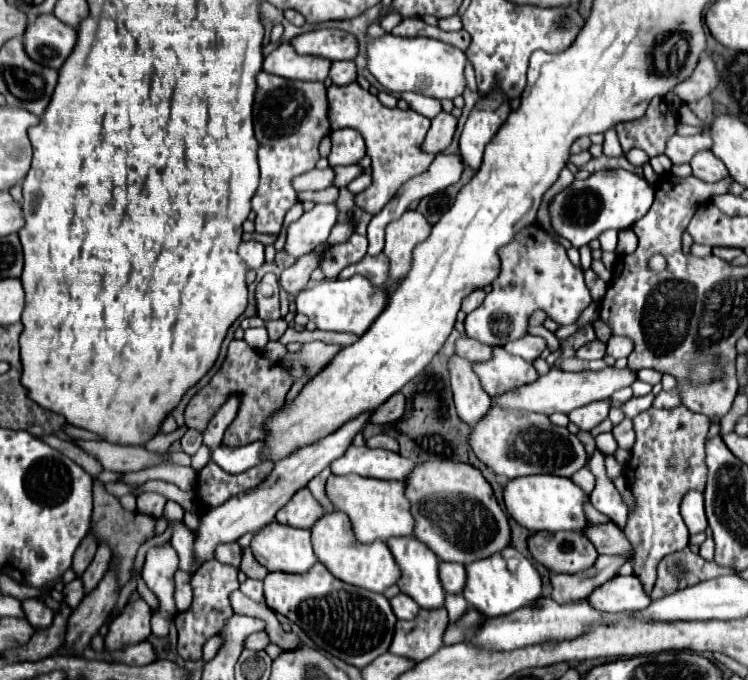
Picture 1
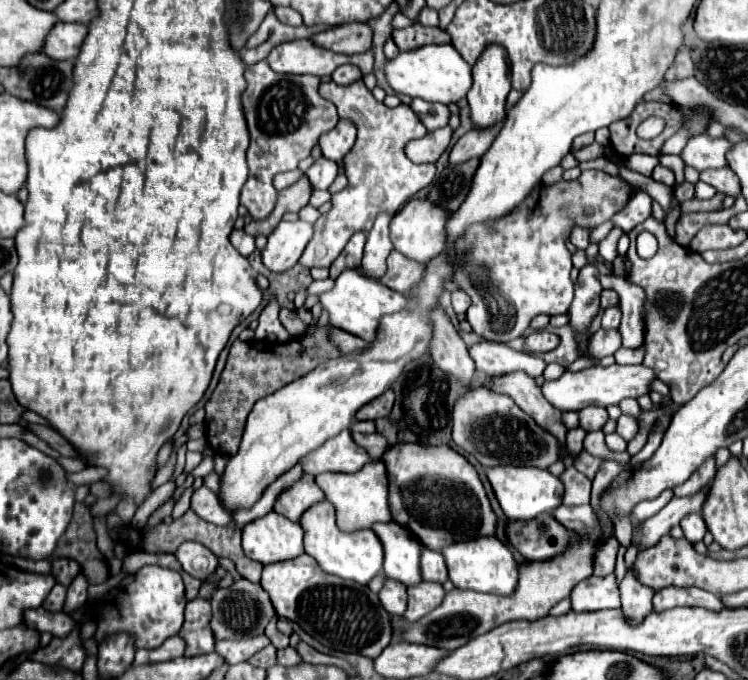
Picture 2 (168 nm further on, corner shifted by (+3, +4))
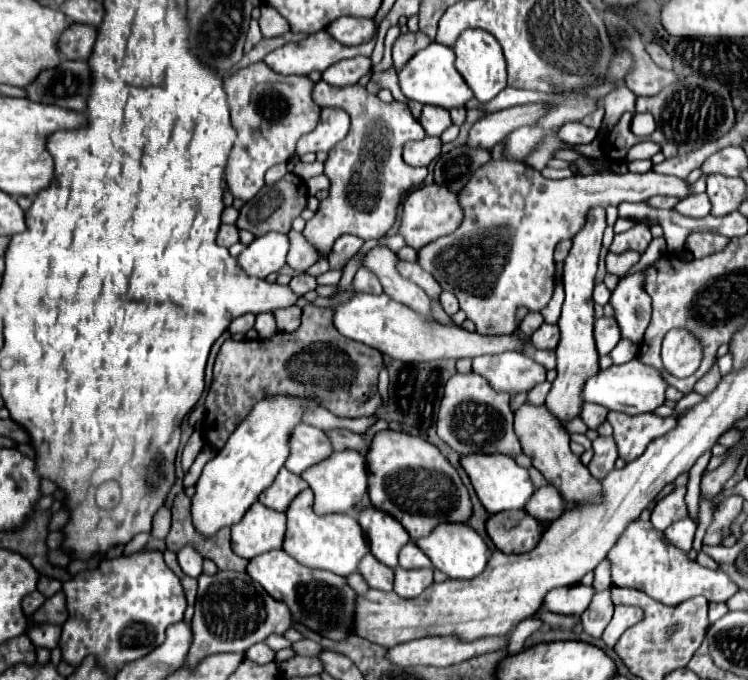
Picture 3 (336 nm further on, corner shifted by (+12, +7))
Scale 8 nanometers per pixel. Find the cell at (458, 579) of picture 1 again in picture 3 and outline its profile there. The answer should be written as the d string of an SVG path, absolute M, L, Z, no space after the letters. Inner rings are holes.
M414 541L406 543L398 553L398 565L402 569L420 569L420 567L432 567L430 559L416 547Z

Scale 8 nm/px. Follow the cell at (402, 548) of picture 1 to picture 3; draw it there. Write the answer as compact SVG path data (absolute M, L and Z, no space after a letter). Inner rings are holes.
M372 505L360 511L358 523L368 537L372 555L388 567L398 567L398 551L410 541L408 531L404 531L404 527L396 519L392 519L392 515Z

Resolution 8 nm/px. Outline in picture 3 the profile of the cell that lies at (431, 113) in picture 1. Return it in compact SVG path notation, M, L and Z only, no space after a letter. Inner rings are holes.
M426 105L422 111L422 117L420 117L420 123L422 123L426 135L440 137L452 125L452 119L450 119L450 113L444 111L442 107Z

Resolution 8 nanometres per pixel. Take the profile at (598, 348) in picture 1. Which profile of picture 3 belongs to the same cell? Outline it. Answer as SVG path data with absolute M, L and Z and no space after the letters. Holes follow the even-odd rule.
M614 317L596 319L596 323L594 323L594 339L596 339L598 355L608 355L616 347L616 343L622 339L618 321Z

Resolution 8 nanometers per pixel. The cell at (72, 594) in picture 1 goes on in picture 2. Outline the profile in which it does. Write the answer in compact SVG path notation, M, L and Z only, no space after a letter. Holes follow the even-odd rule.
M55 584L51 594L45 598L43 608L49 610L49 612L61 612L63 606L65 606L65 598L67 598L67 588L61 586L61 584Z

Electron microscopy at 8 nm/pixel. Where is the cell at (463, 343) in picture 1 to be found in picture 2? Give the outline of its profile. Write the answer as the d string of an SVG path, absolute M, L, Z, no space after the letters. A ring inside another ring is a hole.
M479 342L469 348L469 354L477 366L479 372L485 376L493 374L505 374L509 370L525 370L529 376L537 378L545 370L545 360L537 354L529 352L517 352L509 348L507 344L499 342Z

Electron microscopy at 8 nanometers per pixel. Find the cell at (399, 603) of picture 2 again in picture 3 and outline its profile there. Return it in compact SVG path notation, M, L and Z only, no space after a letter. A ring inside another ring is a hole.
M372 553L364 555L364 559L360 561L360 567L358 567L358 573L364 577L364 581L372 589L392 591L392 587L394 587L394 571L390 567L386 567L384 563L378 563L378 559Z

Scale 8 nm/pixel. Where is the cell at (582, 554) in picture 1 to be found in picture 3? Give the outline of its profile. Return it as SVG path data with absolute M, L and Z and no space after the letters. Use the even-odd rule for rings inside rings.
M500 511L488 517L486 533L502 553L526 553L542 537L542 525L526 511Z

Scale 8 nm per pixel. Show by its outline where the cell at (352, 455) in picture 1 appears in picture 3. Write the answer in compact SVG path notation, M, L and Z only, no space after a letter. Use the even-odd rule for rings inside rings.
M298 425L294 427L290 435L290 455L284 463L284 467L296 475L304 473L304 469L312 467L314 463L320 463L322 459L328 459L332 455L332 445L328 445L328 437L322 429L310 427L310 425Z

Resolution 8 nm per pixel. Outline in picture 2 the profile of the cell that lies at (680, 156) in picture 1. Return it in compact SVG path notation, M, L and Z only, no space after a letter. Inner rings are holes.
M707 134L693 136L681 152L681 158L687 166L701 170L707 168L721 168L727 166L725 150L729 150L731 142L725 138L711 138Z

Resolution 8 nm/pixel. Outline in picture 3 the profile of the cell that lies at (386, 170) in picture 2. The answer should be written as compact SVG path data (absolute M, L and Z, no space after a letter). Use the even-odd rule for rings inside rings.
M318 81L314 87L314 101L320 107L340 107L350 115L348 135L328 151L324 163L324 175L330 179L330 195L320 201L316 215L306 221L304 237L330 251L334 241L344 235L356 235L360 239L380 239L386 235L398 215L400 195L408 189L422 185L426 177L424 167L408 167L402 161L402 147L408 141L420 141L426 137L422 125L414 119L408 105L392 101L384 103L378 95L368 93L360 85L332 87L326 81Z

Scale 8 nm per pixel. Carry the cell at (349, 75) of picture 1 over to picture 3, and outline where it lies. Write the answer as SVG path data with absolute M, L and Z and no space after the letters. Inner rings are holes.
M352 57L352 59L344 59L340 63L334 63L332 67L328 67L322 73L322 79L330 85L342 87L342 85L352 85L358 83L360 77L368 75L372 69L372 61L370 57Z

